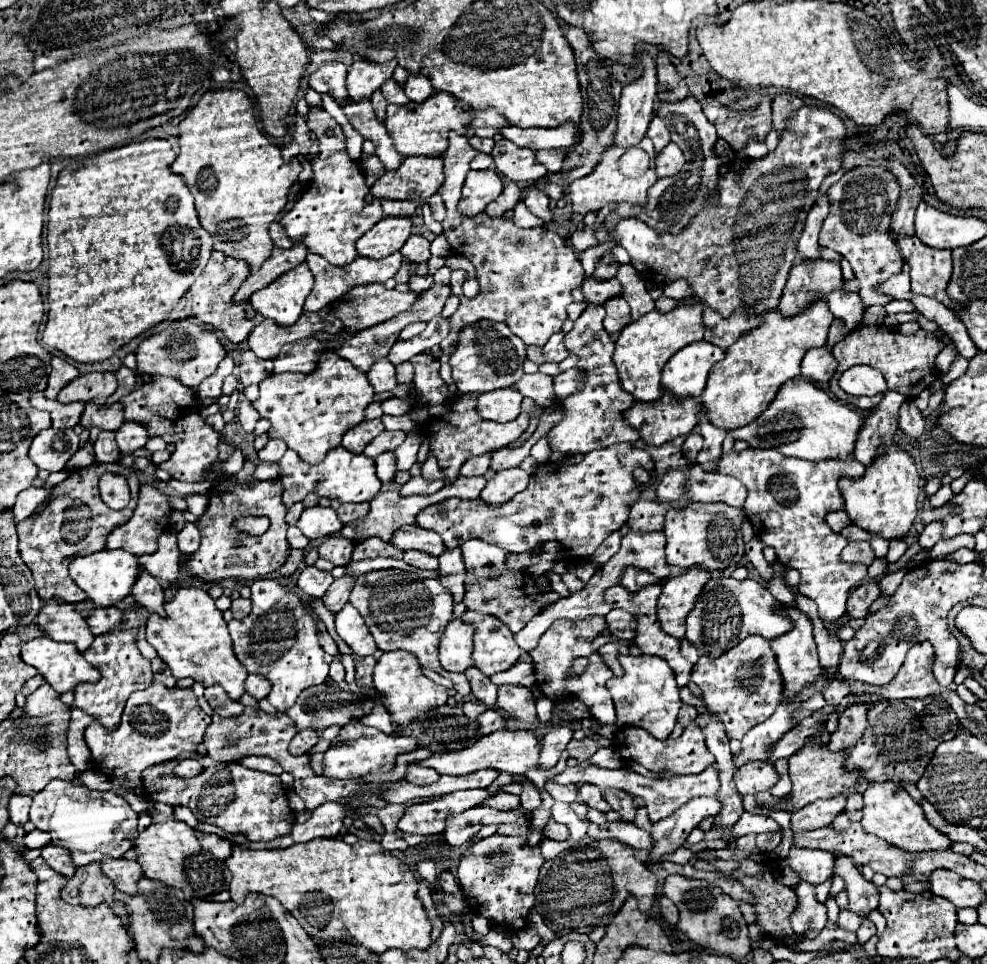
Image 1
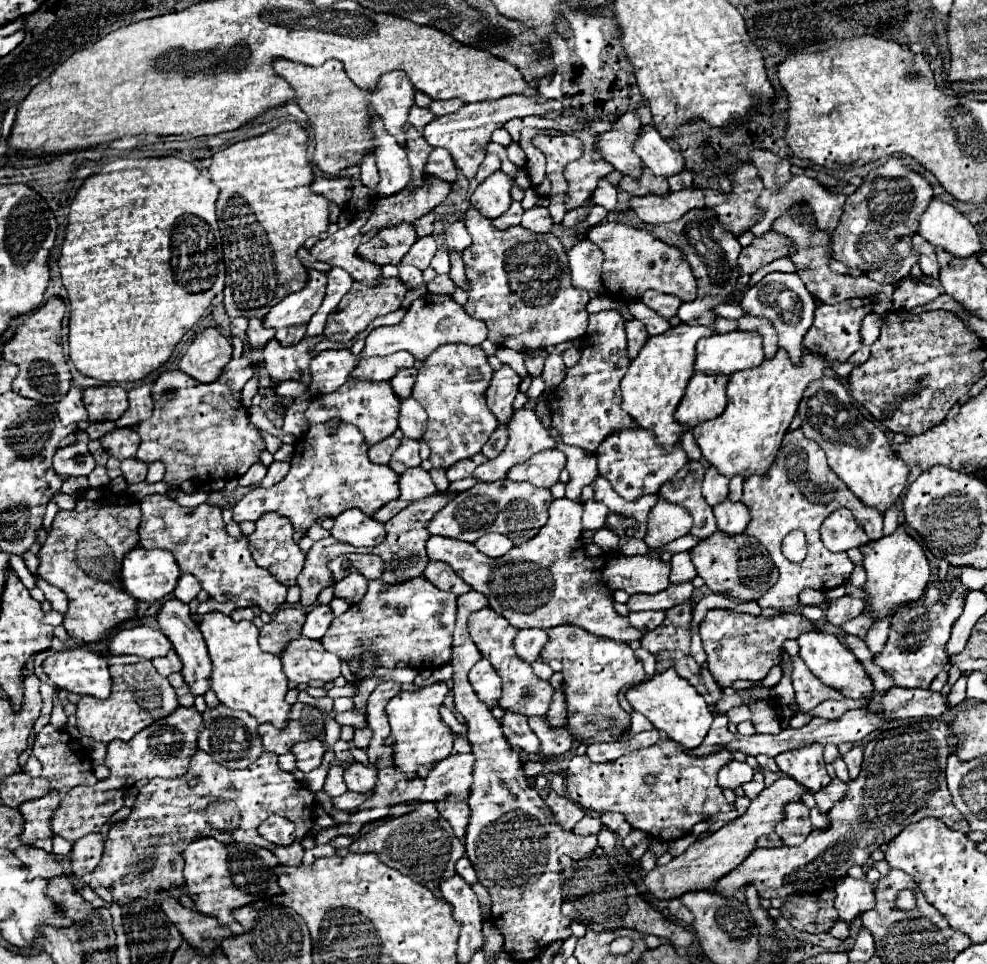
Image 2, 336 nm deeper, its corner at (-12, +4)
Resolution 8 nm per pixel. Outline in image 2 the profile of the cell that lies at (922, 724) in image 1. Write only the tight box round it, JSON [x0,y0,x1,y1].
[712,720,970,898]

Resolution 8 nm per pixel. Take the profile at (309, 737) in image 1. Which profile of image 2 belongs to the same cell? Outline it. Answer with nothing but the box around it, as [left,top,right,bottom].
[290,740,326,772]

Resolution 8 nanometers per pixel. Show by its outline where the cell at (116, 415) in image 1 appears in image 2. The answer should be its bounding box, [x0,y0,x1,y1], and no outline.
[100,428,140,460]

